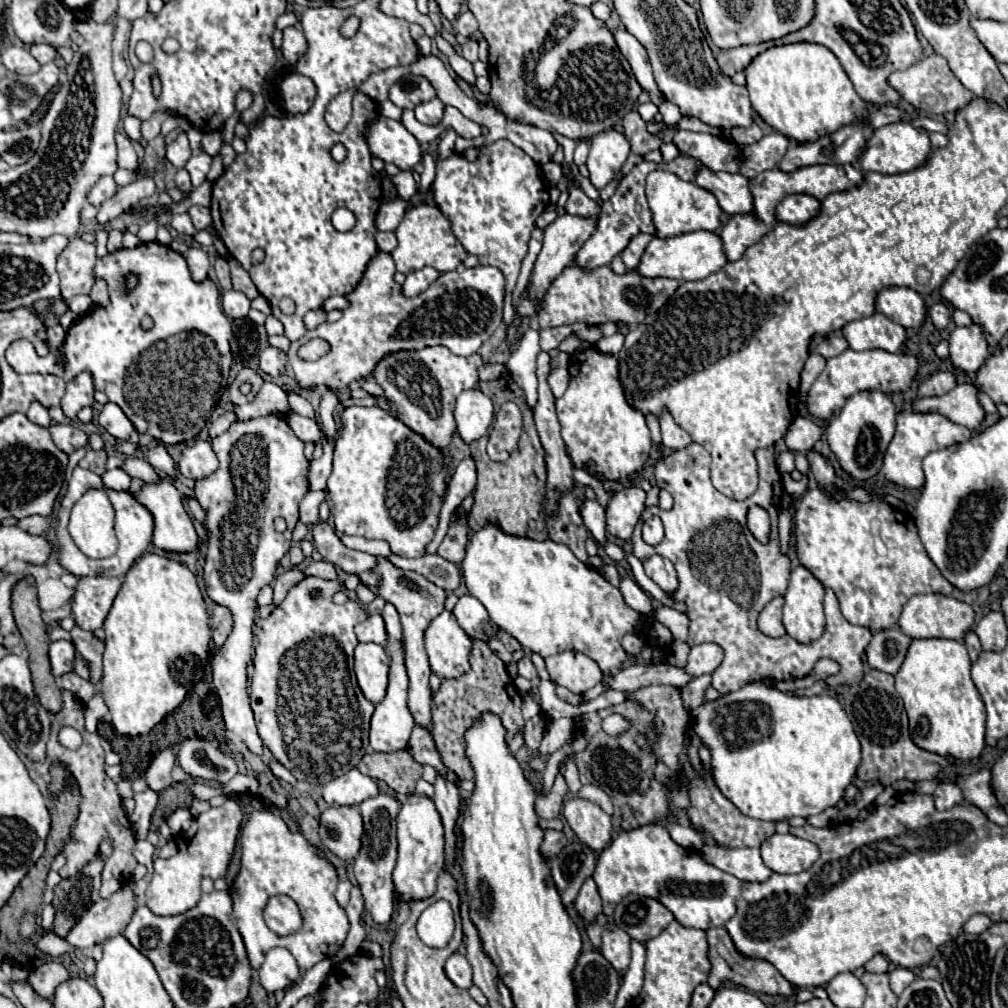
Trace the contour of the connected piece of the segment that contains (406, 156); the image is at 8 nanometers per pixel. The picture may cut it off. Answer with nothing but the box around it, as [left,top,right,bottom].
[367,116,423,170]

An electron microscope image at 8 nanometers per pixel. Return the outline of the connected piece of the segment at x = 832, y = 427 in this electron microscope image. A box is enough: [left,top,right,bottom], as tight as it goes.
[827,392,895,482]

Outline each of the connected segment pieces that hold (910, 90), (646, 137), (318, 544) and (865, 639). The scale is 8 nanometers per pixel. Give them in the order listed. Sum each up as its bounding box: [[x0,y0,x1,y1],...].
[[889,54,973,114],[623,110,661,156],[313,522,377,574],[631,444,871,694]]

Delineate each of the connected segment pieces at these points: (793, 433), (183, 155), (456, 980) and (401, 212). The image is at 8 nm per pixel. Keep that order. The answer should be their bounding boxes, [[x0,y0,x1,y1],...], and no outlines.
[[785,416,821,452],[167,132,191,168],[445,952,473,988],[375,198,411,230]]

